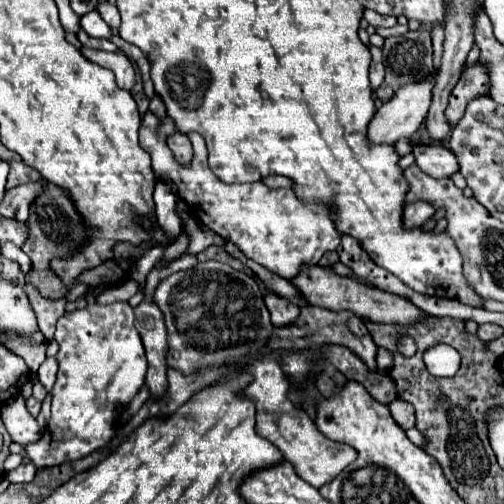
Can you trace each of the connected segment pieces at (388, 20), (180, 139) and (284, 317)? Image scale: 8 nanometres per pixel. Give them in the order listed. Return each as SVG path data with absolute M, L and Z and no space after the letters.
M364 10L364 18L368 20L368 24L372 24L374 28L384 26L384 28L392 28L396 24L396 18L390 14L378 14L374 10Z
M174 132L166 138L166 144L168 144L168 148L172 150L172 154L176 156L178 162L190 162L192 150L190 150L190 140L188 140L186 134Z
M268 292L268 294L264 296L264 302L266 302L266 306L268 306L268 312L270 312L270 316L272 316L272 324L274 324L276 328L288 326L288 324L294 322L294 318L298 318L298 310L300 310L300 308L298 308L294 302L290 302L290 300L286 300L286 298L280 298L280 296L274 294L274 292Z

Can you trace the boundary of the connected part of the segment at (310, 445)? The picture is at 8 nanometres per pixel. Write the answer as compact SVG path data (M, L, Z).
M268 354L262 358L252 360L252 368L244 368L246 372L254 374L254 382L246 388L246 396L256 404L256 432L270 440L290 462L298 476L312 484L314 488L322 488L324 484L332 482L350 462L356 458L356 450L350 446L342 446L338 442L330 442L316 424L308 418L302 408L296 408L288 396L288 380L280 368L280 354Z

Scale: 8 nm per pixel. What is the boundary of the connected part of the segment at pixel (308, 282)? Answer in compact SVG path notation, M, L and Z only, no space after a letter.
M306 264L300 268L300 272L290 282L308 304L322 306L328 310L350 310L350 312L358 314L360 318L368 318L378 324L412 324L426 316L426 312L416 308L410 300L390 294L390 292L384 292L384 290L378 290L378 288L370 288L356 278L348 278L348 276L342 278L330 266Z

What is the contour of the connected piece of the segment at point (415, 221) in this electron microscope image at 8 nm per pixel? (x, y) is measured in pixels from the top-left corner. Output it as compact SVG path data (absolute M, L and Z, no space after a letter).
M412 202L404 208L404 226L406 228L416 228L422 226L432 214L434 214L434 206L430 202Z

